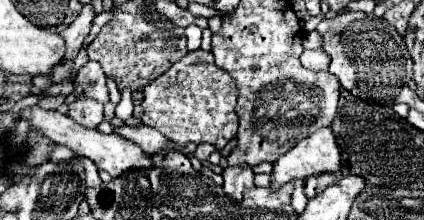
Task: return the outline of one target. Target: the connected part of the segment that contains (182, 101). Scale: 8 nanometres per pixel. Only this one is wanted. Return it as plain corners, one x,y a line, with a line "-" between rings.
194,50
180,58
168,72
152,80
144,88
142,98
144,124
156,128
176,144
186,142
212,142
220,150
236,136
238,114
236,114
236,80
220,70
212,58
212,52

